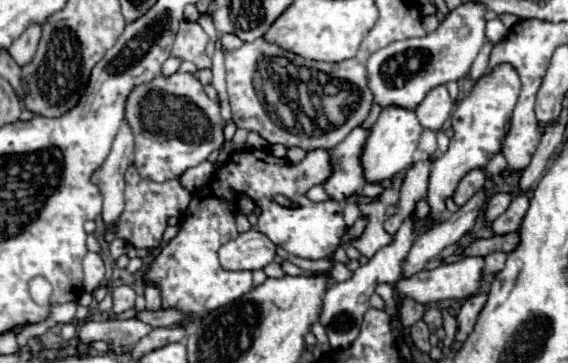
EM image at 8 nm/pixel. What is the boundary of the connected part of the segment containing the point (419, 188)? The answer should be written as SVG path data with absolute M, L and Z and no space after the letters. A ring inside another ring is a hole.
M422 158L414 162L406 172L404 172L404 184L400 190L400 206L398 212L392 218L384 220L384 230L388 234L396 234L404 218L414 210L416 202L428 192L428 176L430 176L430 160Z

